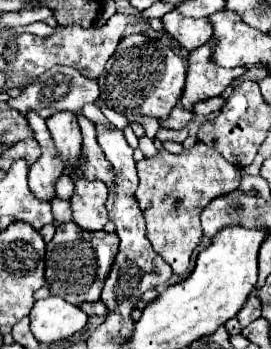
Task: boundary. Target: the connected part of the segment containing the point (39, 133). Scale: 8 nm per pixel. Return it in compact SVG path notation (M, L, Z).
M28 110L26 120L28 120L28 126L34 130L34 138L38 140L40 150L42 150L40 158L30 166L30 172L28 172L30 190L38 198L52 200L54 198L54 182L58 180L58 176L64 172L66 166L62 164L60 156L56 154L54 142L46 128L46 120L42 116L38 116L34 110Z

